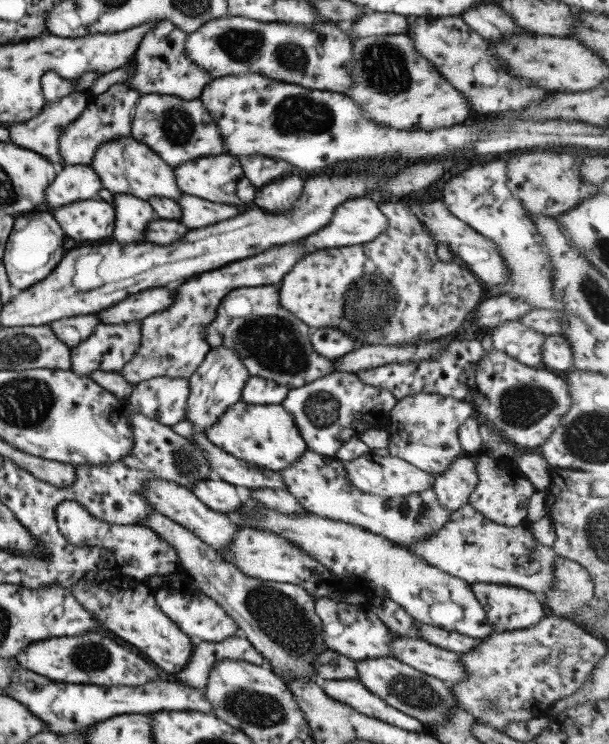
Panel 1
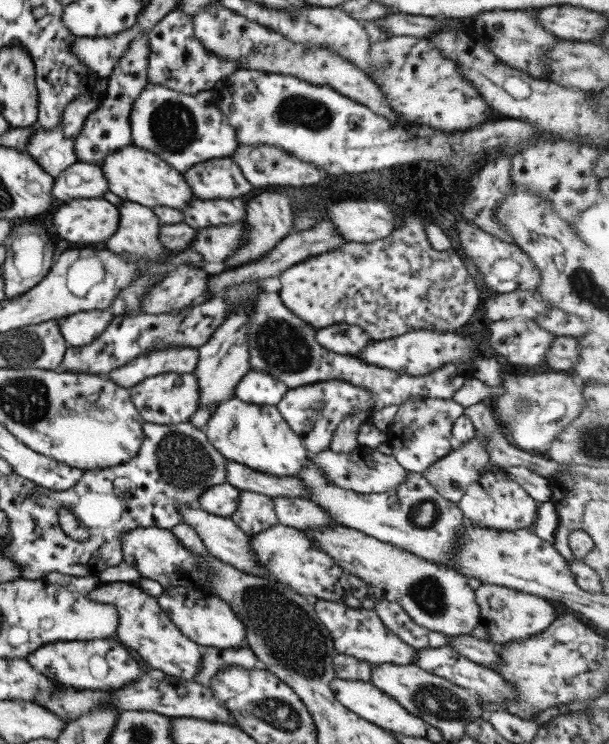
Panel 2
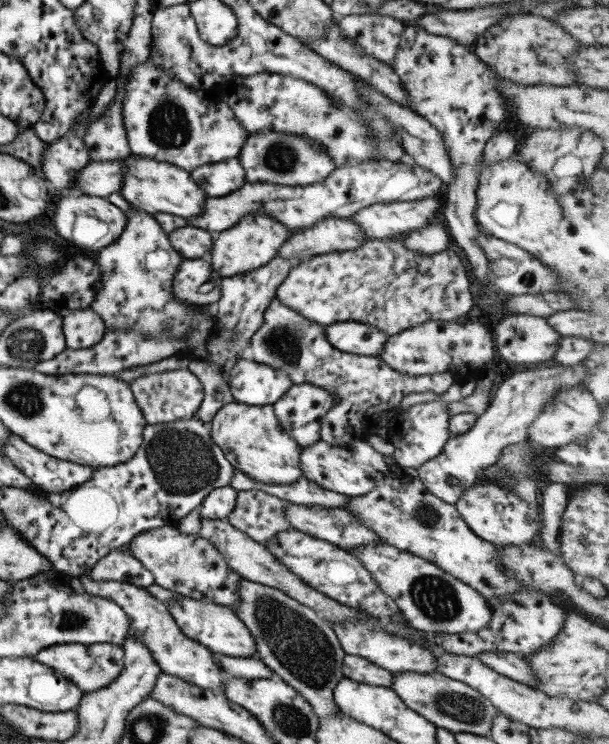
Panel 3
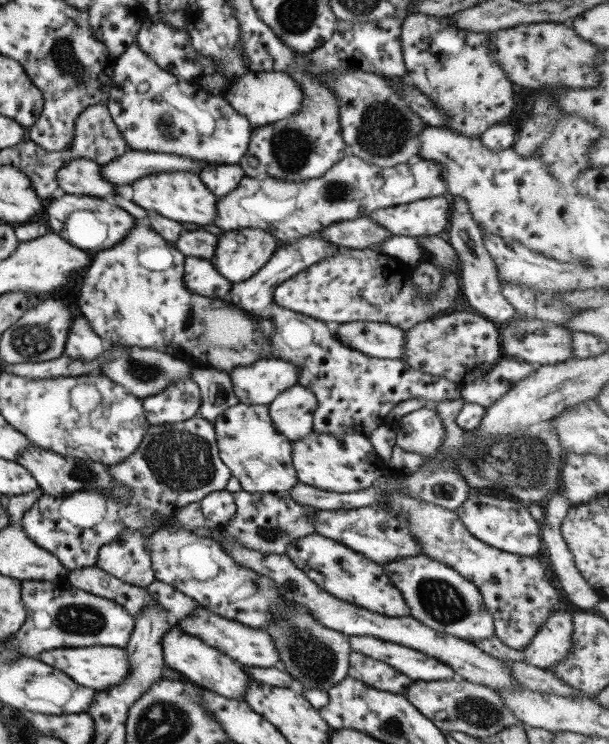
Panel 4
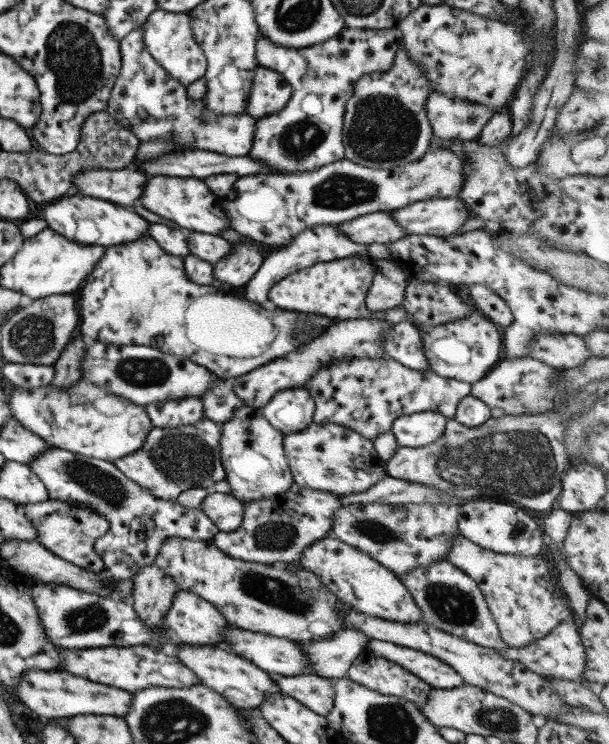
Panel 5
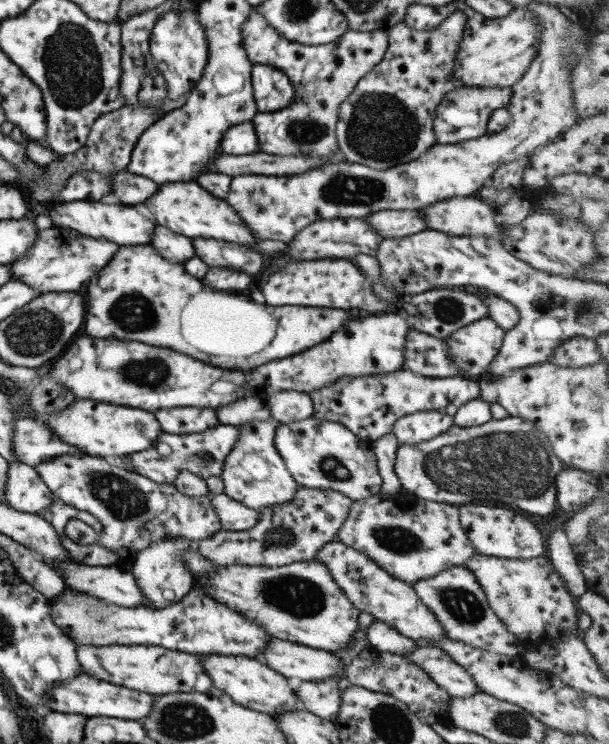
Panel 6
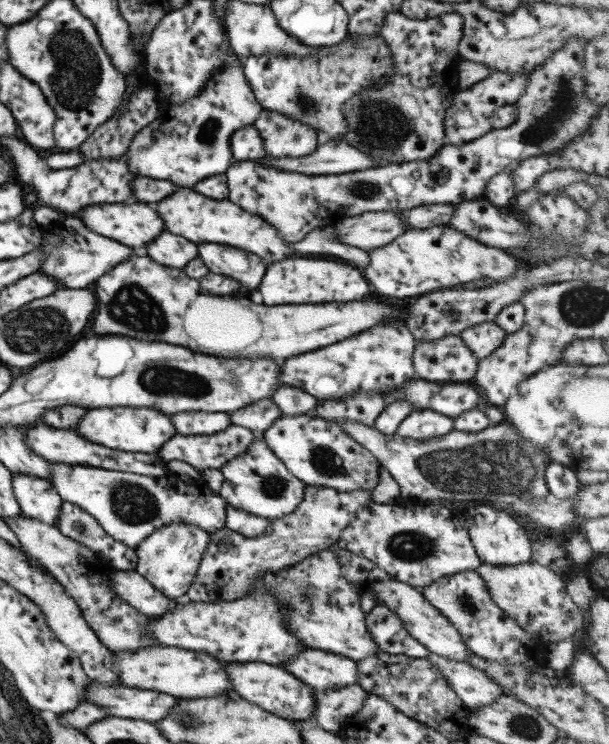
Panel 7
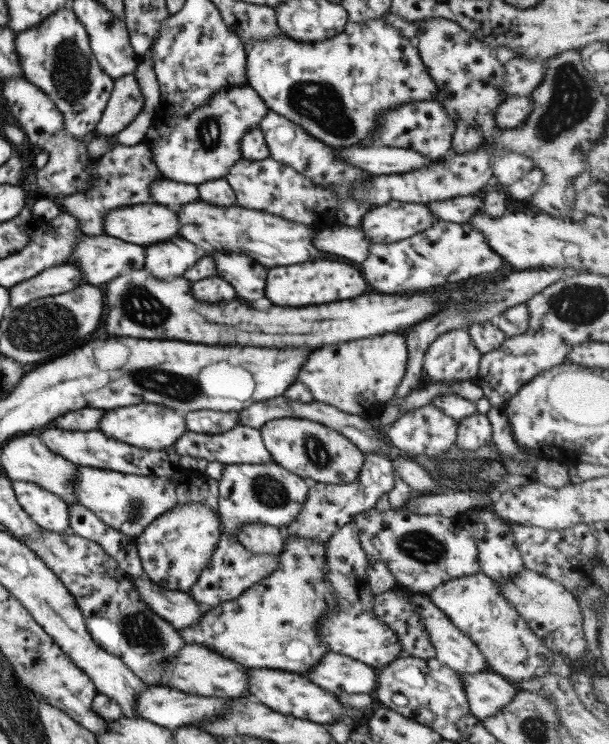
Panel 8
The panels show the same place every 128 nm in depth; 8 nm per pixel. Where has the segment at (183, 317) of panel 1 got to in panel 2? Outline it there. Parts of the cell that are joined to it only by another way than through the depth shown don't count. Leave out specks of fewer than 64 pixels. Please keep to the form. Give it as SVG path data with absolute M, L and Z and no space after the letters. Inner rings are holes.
M327 215L321 219L319 223L313 225L313 227L309 227L307 230L293 230L277 242L263 257L257 258L257 260L253 262L248 262L248 264L244 266L235 266L235 268L229 268L229 270L224 269L217 274L210 275L209 280L207 280L207 291L209 291L209 296L215 297L221 295L225 287L229 285L237 285L245 281L262 281L263 278L277 276L277 274L283 272L285 268L289 268L289 266L293 266L293 264L297 264L297 262L301 262L301 260L305 260L305 258L309 258L309 256L318 256L317 254L323 254L323 252L333 250L337 248L337 246L341 246L341 244L345 243L345 239L337 233L337 229L333 227L333 223L331 223ZM165 346L165 350L153 350L147 354L141 354L137 358L108 372L107 378L117 386L130 389L141 382L145 377L152 377L163 373L192 373L198 361L198 350L193 346Z

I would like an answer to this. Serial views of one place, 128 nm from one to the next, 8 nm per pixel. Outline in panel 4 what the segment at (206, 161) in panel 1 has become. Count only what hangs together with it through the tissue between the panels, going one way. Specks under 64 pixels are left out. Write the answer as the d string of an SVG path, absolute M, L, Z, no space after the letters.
M210 164L203 166L201 172L197 172L197 177L217 198L231 192L238 185L242 175L243 172L238 164L237 166L235 164L225 164L225 166Z

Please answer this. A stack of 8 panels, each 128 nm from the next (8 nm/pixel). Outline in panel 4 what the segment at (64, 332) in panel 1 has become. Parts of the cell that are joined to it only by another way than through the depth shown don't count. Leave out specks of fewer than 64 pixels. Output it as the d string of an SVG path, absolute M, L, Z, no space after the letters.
M75 311L68 330L62 356L69 356L71 360L90 361L109 348L109 344L91 330L87 320Z

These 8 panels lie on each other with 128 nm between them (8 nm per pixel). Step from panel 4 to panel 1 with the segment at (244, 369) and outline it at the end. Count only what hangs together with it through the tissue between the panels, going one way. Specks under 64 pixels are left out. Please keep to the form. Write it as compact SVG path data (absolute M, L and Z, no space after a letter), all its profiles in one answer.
M250 376L243 389L241 389L240 400L256 405L280 404L287 394L288 387L258 376Z

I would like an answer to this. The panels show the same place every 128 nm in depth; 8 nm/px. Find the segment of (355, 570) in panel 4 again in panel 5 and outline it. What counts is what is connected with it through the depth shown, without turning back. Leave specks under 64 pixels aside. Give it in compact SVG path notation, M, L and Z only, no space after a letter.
M331 535L309 544L301 552L296 563L319 576L321 583L341 603L357 612L391 622L421 621L421 613L415 602L393 572L383 568L382 564L375 562L369 555L336 540Z

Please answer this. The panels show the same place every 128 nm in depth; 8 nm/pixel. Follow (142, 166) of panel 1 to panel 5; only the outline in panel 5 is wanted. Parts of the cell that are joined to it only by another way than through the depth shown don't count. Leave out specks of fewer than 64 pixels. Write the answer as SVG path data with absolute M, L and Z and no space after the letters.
M155 175L148 177L143 186L143 194L138 201L149 212L173 220L177 226L181 226L183 231L200 232L203 234L215 234L217 236L221 230L229 228L229 219L218 204L219 198L213 195L207 185L195 177L172 177L167 175Z

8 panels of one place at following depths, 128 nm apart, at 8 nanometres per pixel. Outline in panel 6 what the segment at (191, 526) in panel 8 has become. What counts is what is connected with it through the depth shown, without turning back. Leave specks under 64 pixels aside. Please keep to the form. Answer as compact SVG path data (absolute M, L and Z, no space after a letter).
M173 536L153 542L149 547L141 549L135 555L128 569L131 571L131 575L135 577L135 583L146 599L146 607L159 610L162 605L173 605L175 602L181 601L181 598L186 597L192 590L195 580L191 577L189 569L185 567L183 554L193 544L192 540Z

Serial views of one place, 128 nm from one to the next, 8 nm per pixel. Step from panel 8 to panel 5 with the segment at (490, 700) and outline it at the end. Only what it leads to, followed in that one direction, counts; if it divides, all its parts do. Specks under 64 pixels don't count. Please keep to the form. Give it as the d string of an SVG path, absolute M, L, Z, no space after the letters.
M375 639L367 640L364 648L375 656L395 662L401 668L432 686L432 688L451 690L451 688L457 688L457 686L465 684L463 678L451 666L419 650Z

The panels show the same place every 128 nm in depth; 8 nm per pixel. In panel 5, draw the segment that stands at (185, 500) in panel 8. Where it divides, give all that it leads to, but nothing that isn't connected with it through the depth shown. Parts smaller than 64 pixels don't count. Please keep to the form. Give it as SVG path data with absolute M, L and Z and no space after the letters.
M50 447L27 466L45 486L48 499L95 510L105 518L108 523L105 536L97 538L92 547L101 557L105 572L115 580L130 579L139 568L151 563L167 538L207 542L220 532L200 508L187 509L176 500L154 498L149 490L119 472L114 463Z

